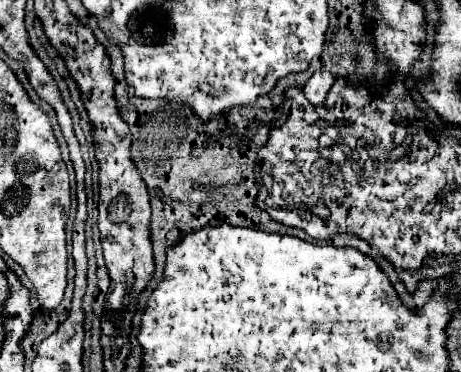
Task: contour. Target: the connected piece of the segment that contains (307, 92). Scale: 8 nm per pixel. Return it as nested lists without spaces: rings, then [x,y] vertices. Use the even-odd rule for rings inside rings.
[[[314,72],[304,86],[304,96],[315,106],[326,100],[328,90],[332,88],[335,78],[330,72]]]

